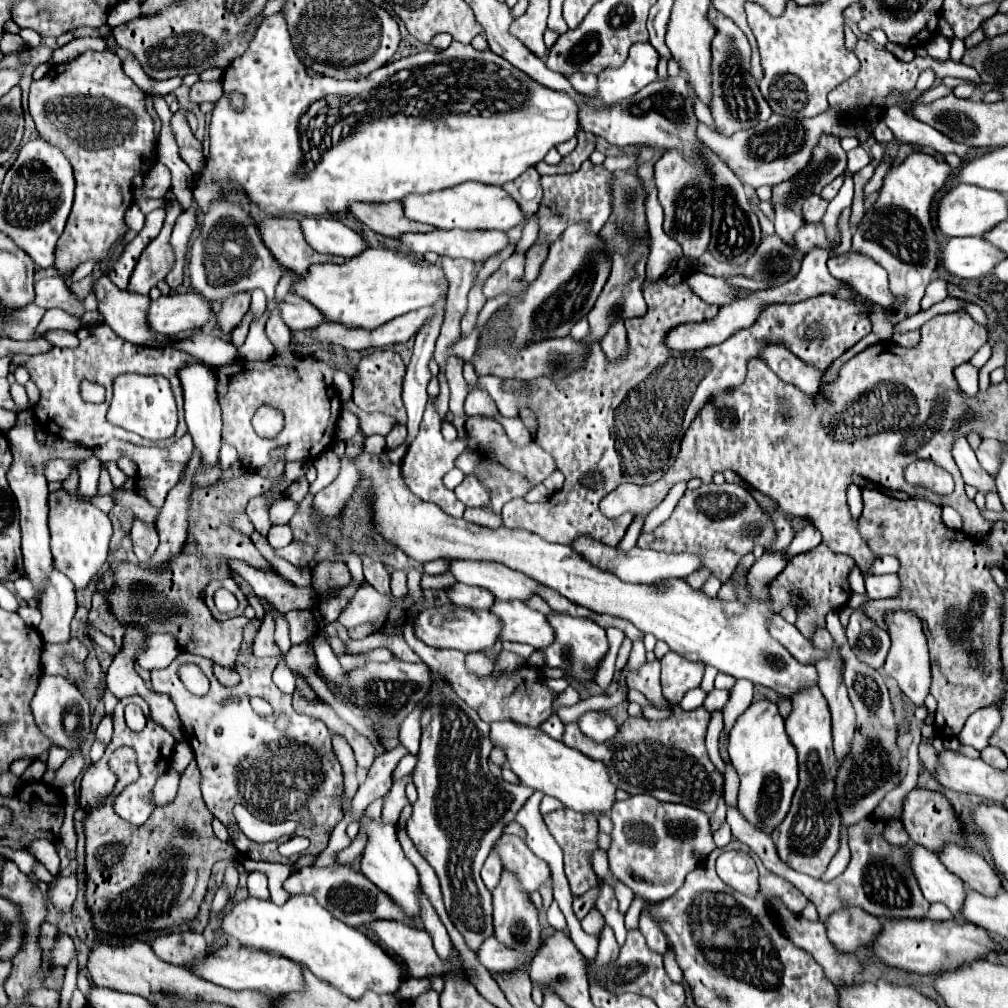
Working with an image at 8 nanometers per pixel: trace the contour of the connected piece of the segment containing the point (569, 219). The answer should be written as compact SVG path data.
M588 160L574 174L544 176L542 178L544 198L538 210L540 222L538 240L552 244L570 224L586 224L592 234L600 232L600 228L612 216L612 180L614 176L608 170L604 170L604 166L594 166Z

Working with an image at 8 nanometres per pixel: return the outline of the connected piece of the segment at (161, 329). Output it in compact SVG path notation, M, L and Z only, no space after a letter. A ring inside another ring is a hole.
M194 292L190 294L170 294L160 296L150 302L148 308L148 328L156 334L176 334L188 328L200 328L210 316L212 304Z

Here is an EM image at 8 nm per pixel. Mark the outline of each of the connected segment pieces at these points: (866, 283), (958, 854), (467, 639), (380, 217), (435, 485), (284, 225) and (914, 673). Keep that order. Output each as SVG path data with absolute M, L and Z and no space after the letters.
M846 252L838 258L830 258L828 270L834 278L850 284L860 296L882 304L884 308L894 302L894 296L888 290L886 270L880 268L880 264L876 264L874 260L868 260L868 256Z
M944 844L940 852L936 852L940 862L956 874L964 884L984 896L996 896L1002 888L1000 876L996 870L976 852L964 850L958 844Z
M444 604L444 606L434 606L422 610L416 618L408 618L408 624L414 630L414 636L422 640L424 644L432 648L454 648L460 652L482 652L494 646L498 640L498 632L502 628L500 620L492 616L488 610L472 610L472 608L462 608L454 604Z
M352 202L348 212L354 218L358 218L360 222L364 222L370 230L374 230L382 236L390 236L390 238L394 238L394 236L398 238L404 232L430 232L430 230L434 230L428 224L408 220L402 212L400 202L384 202L384 204Z
M430 398L428 404L426 404L422 424L420 424L420 432L418 432L416 440L410 444L410 448L408 448L408 452L402 460L402 478L408 484L410 492L416 494L420 500L434 502L436 506L440 506L452 518L462 518L466 506L456 498L456 494L452 490L444 488L442 478L444 478L446 472L450 472L454 468L454 460L464 452L466 442L460 440L460 438L456 438L454 442L446 442L442 432L440 432L440 424L442 424L442 418L436 410L436 398Z
M266 216L258 222L258 230L262 234L262 240L266 248L274 254L274 258L288 270L300 274L306 274L310 264L316 262L344 262L340 256L320 254L316 252L302 236L300 224L294 218L288 216Z
M886 612L884 622L892 638L892 646L890 646L886 664L884 664L884 672L898 682L900 690L916 706L922 706L924 698L928 696L928 688L930 688L930 662L928 662L928 646L924 640L920 618L914 612Z

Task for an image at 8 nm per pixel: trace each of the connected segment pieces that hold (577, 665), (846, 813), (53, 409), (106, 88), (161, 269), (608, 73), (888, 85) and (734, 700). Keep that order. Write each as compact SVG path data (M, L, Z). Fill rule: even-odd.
M552 610L550 614L546 614L550 628L554 630L554 642L542 650L544 654L544 664L554 668L566 668L568 676L572 676L574 680L586 684L588 680L592 680L592 670L598 666L598 662L604 658L606 650L608 650L608 642L606 642L606 632L590 620L584 618L576 618L576 616L568 616L564 612L556 612Z
M828 612L826 615L826 628L832 632L836 646L844 658L844 684L850 694L850 702L856 710L856 738L852 738L852 748L844 760L838 762L836 772L836 810L840 812L840 852L832 858L828 870L824 872L822 880L830 882L836 876L840 876L848 862L850 862L850 848L848 848L848 828L852 824L858 824L862 818L868 818L874 808L880 804L880 800L894 790L900 784L900 762L902 762L902 750L896 744L898 732L896 732L896 718L892 712L890 696L884 678L874 670L868 668L864 662L856 658L852 648L848 646L844 628L838 620L838 612Z
M106 324L98 326L84 326L78 330L78 348L52 348L46 354L32 356L24 366L30 370L30 376L34 384L40 390L40 402L34 406L34 418L38 426L58 438L64 438L68 442L86 446L86 448L98 448L106 444L108 440L126 440L136 446L152 446L154 442L144 440L124 428L112 426L106 422L108 404L113 396L113 381L118 374L124 372L136 372L136 374L160 374L170 380L172 392L178 404L178 430L176 438L186 434L186 422L184 422L184 410L182 410L182 388L178 380L178 370L186 364L192 362L192 356L180 350L172 348L150 348L150 346L136 346L112 332ZM90 380L98 382L105 388L105 401L97 404L84 402L80 396L80 382Z
M88 50L78 58L56 64L48 70L48 74L32 82L30 86L30 114L36 122L38 134L50 144L62 148L66 158L74 168L76 182L74 202L64 234L56 244L56 262L54 268L60 272L62 280L68 280L70 274L82 262L104 262L112 244L128 232L124 222L126 210L134 204L134 176L146 176L158 160L158 138L154 132L154 120L146 108L146 94L124 74L120 58L112 50L94 52Z
M172 192L166 194L166 202L168 202L166 204L166 220L164 220L162 232L142 252L142 256L132 272L130 284L128 284L130 292L146 296L150 292L150 288L156 286L158 280L162 280L168 274L168 268L174 262L174 254L172 254L168 240L170 240L170 232L174 228L176 218L182 214L182 206L176 202Z
M636 42L630 48L626 62L616 70L604 70L598 74L598 94L596 98L604 104L630 98L644 86L656 80L658 52L650 42Z
M858 40L856 44L856 50L854 54L858 56L860 60L860 70L856 72L856 76L852 76L850 80L846 80L844 84L836 86L830 94L828 94L828 102L832 108L836 108L838 112L842 112L842 116L848 118L848 112L850 108L856 104L856 98L862 96L862 104L864 104L864 118L878 118L878 114L882 112L884 108L884 96L890 94L890 92L900 92L900 94L906 94L910 92L914 86L916 86L916 80L920 76L920 72L924 68L932 68L936 72L936 76L944 78L944 76L952 76L952 78L966 78L966 80L972 80L972 82L980 82L978 78L978 72L970 66L964 66L960 62L954 62L954 60L946 60L946 62L940 62L940 60L934 60L930 56L926 58L920 58L916 56L912 62L902 62L898 60L894 54L890 54L886 48L880 48L878 44L874 42L866 42L866 40Z
M738 680L736 686L730 690L730 700L722 708L726 736L732 728L732 724L738 720L738 716L752 704L752 694L754 694L754 684L750 680Z

